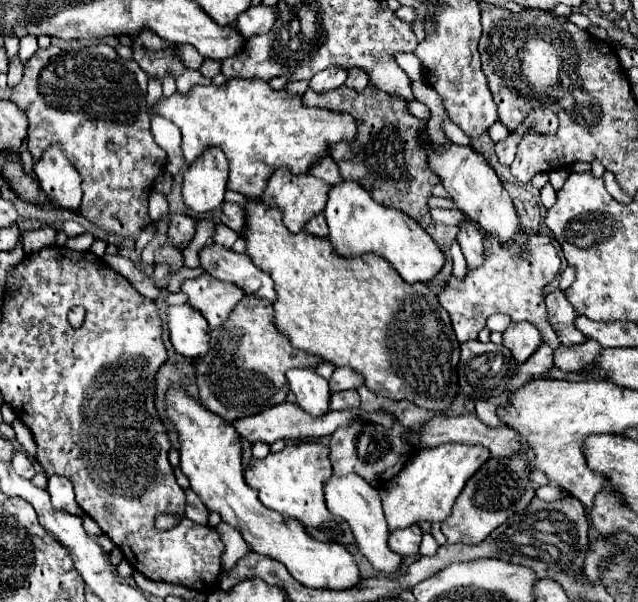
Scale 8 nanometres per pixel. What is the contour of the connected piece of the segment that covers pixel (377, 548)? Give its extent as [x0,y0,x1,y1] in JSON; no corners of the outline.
[325,474,401,574]

